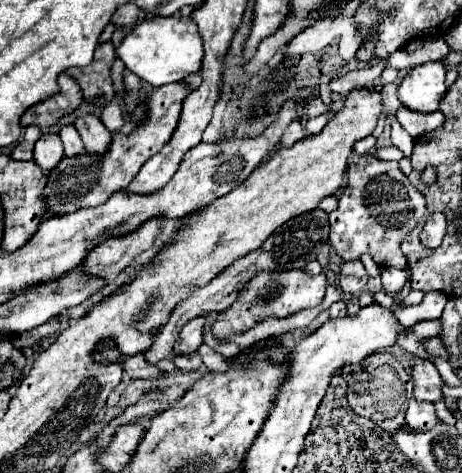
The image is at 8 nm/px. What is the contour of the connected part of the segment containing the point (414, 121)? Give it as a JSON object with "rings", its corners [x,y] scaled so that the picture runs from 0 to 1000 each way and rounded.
{"rings":[[[864,224],[859,233],[859,254],[864,262],[894,288],[894,292],[907,292],[911,283],[920,279],[933,279],[942,275],[946,266],[955,266],[963,258],[963,245],[946,233],[946,237],[933,237],[933,241],[920,241],[920,237],[898,237],[898,233],[885,233],[881,224]]]}

